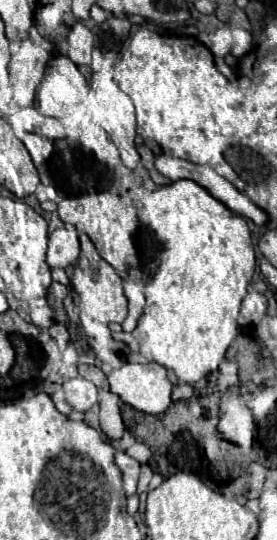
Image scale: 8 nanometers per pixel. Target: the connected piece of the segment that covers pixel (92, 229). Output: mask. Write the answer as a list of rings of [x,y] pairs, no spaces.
[[[86,192],[74,198],[60,198],[56,204],[60,220],[66,224],[74,224],[78,232],[86,234],[92,240],[96,252],[116,270],[120,278],[126,278],[130,258],[134,256],[134,246],[132,246],[132,236],[124,224],[126,204],[122,202],[122,198],[110,192]]]

